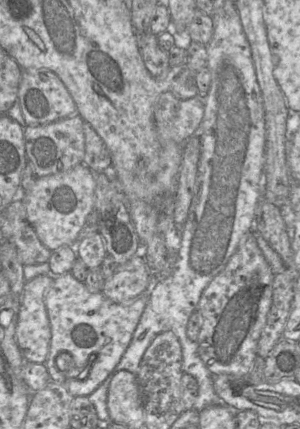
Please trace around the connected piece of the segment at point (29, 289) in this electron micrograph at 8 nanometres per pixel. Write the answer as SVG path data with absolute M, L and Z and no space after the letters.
M43 274L26 281L21 298L16 341L25 362L45 364L51 341L46 294L55 276Z

